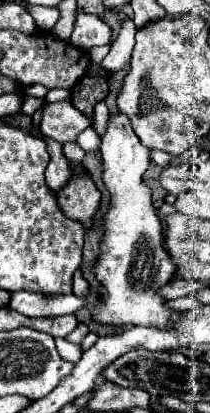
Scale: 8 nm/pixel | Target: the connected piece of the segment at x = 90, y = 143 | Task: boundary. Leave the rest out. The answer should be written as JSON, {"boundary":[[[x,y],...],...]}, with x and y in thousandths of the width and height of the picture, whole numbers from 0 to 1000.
{"boundary":[[[419,312],[419,317],[390,317],[371,332],[362,332],[362,351],[371,356],[390,356],[400,366],[429,366],[429,370],[457,370],[457,375],[476,375],[476,337],[467,337],[467,327],[438,317],[438,312]]]}

